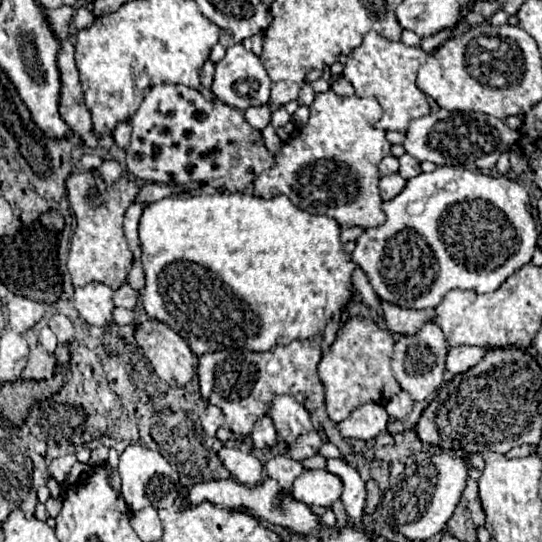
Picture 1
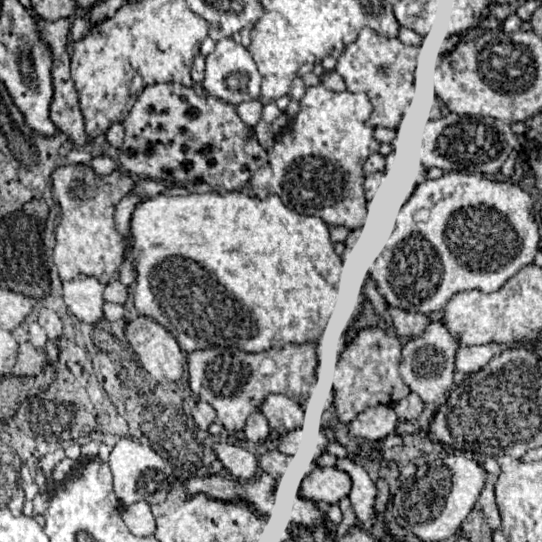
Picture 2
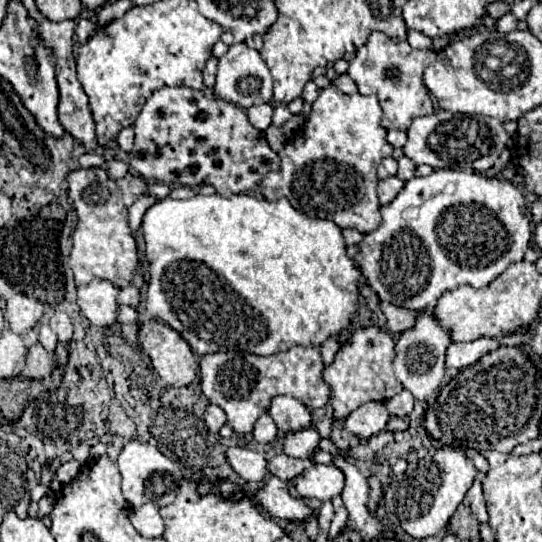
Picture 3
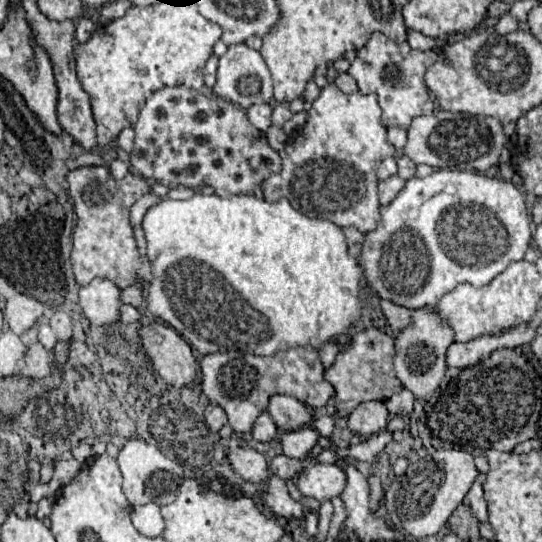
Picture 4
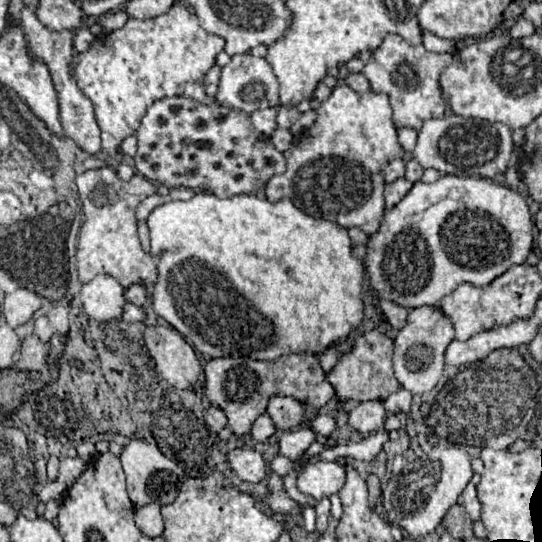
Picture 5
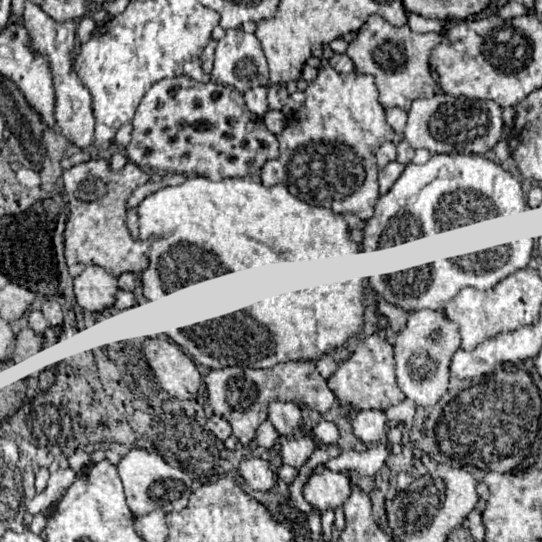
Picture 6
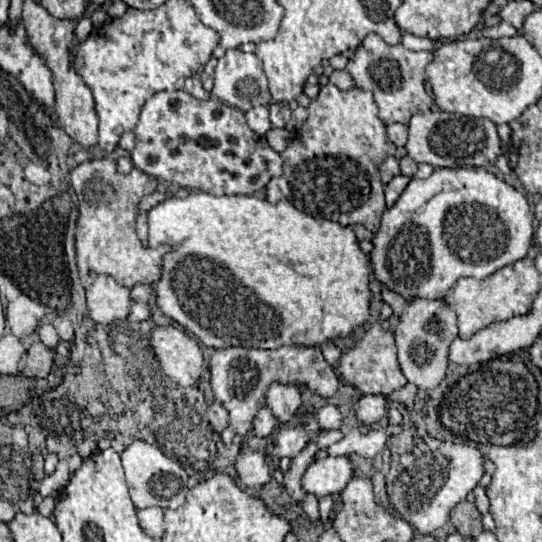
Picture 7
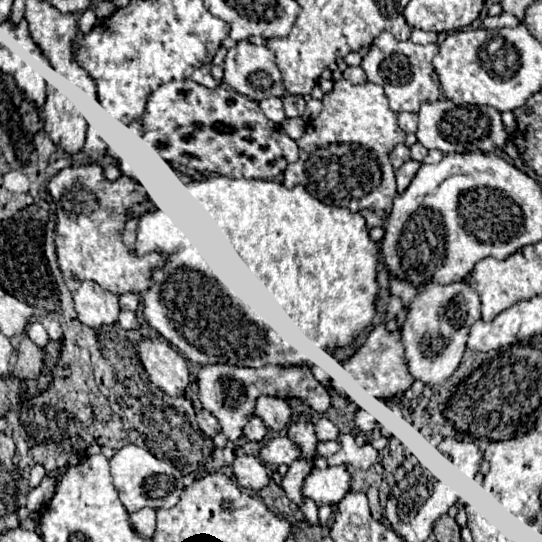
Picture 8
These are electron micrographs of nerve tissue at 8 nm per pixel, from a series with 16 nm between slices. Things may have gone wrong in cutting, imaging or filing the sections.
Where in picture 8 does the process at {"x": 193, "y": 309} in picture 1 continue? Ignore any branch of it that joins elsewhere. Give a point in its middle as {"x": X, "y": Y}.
{"x": 263, "y": 267}

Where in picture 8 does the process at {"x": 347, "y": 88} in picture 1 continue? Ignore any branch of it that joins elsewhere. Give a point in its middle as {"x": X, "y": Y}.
{"x": 354, "y": 75}

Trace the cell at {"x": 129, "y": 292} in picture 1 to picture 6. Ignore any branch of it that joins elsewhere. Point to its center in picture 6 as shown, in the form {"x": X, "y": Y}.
{"x": 126, "y": 282}

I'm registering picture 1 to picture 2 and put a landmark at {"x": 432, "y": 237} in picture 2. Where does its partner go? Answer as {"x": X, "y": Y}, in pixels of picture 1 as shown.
{"x": 426, "y": 231}

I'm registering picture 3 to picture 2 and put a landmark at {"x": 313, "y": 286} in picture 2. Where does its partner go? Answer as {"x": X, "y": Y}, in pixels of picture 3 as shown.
{"x": 322, "y": 289}

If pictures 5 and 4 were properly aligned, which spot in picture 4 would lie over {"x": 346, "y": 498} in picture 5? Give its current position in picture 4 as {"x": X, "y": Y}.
{"x": 348, "y": 501}

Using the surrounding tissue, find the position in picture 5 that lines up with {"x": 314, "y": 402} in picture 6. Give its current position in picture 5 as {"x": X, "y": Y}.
{"x": 315, "y": 396}

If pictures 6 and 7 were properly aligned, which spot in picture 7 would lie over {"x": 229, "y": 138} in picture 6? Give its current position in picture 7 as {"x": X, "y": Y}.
{"x": 231, "y": 156}

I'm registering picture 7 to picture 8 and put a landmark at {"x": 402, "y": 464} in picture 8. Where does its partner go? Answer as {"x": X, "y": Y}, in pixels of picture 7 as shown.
{"x": 412, "y": 450}

